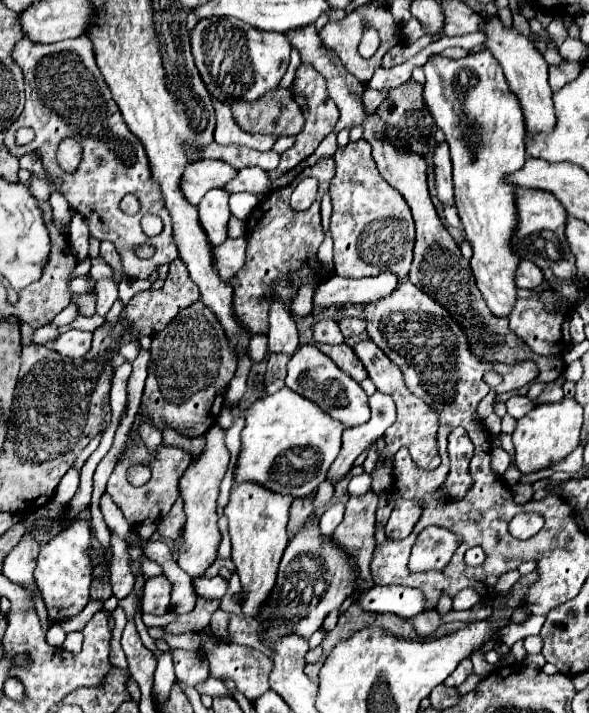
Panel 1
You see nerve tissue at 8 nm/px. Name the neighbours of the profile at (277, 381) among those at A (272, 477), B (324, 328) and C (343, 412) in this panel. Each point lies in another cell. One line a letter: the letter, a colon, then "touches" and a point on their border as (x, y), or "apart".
A: touches (275, 391)
B: apart
C: touches (285, 370)

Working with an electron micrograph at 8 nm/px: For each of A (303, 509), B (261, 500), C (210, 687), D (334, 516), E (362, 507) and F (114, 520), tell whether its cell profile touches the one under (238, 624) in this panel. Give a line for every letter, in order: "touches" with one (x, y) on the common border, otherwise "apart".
A: touches (299, 529)
B: touches (274, 584)
C: apart
D: touches (319, 525)
E: touches (343, 551)
F: apart

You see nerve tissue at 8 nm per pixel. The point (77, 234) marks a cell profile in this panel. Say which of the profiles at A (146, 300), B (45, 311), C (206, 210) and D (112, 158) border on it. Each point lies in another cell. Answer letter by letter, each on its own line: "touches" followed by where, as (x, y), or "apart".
A: apart
B: touches (70, 249)
C: apart
D: touches (85, 221)

